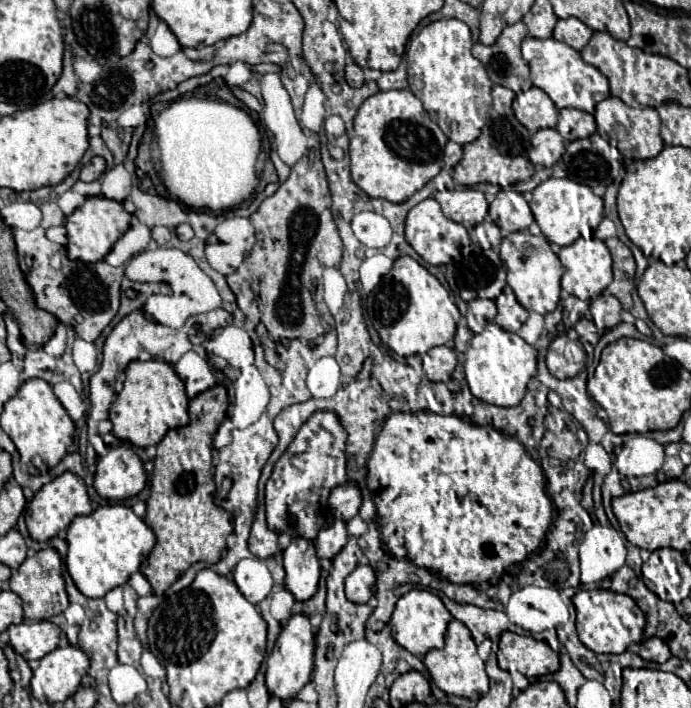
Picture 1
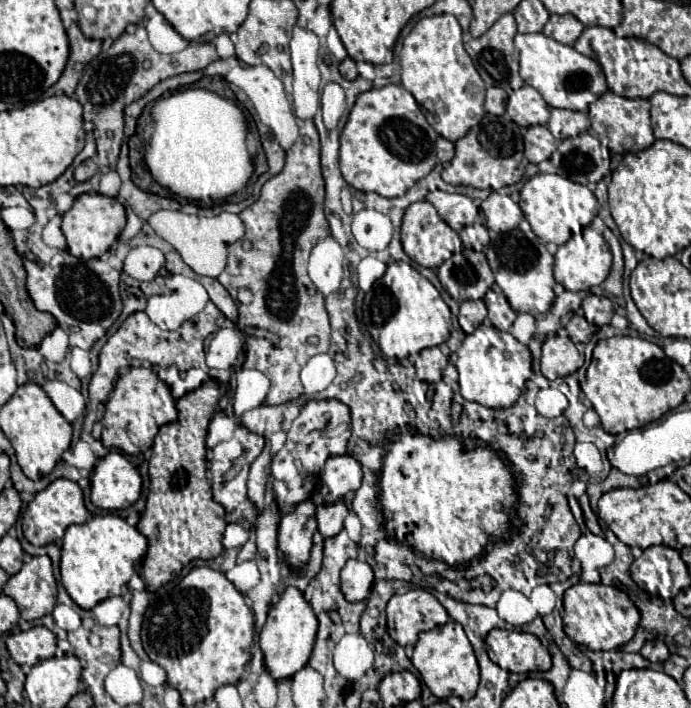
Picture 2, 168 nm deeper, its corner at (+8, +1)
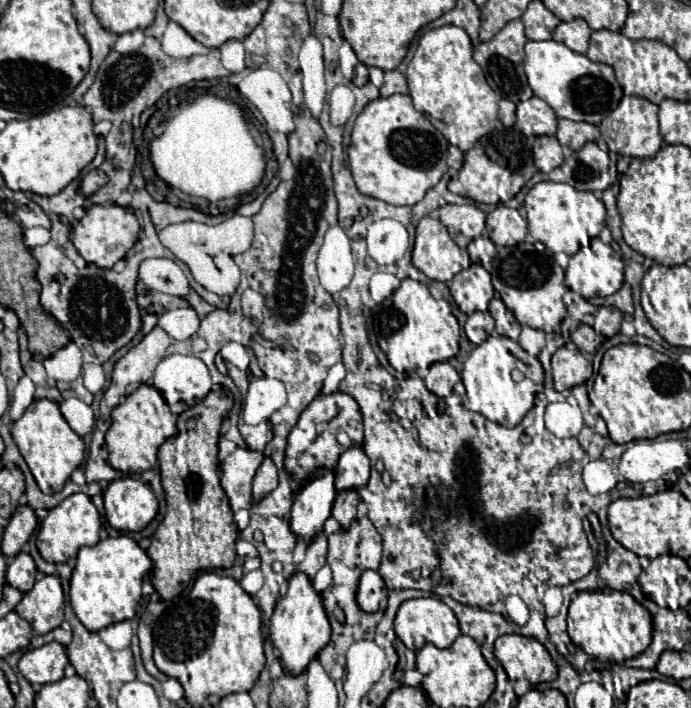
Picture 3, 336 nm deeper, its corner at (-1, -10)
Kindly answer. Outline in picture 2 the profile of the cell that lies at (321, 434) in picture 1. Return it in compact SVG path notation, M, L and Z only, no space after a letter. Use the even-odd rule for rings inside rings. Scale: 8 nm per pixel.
M335 399L305 403L299 417L291 423L291 429L287 431L287 441L283 449L271 461L269 485L275 503L283 515L291 513L295 505L311 499L319 491L321 471L327 457L343 455L347 451L349 435L351 435L351 419L349 419L347 405Z

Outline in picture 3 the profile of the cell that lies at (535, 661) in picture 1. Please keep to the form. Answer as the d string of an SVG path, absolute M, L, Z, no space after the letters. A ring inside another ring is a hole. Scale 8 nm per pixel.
M522 634L500 636L494 654L510 680L528 680L530 684L552 682L558 672L548 650L534 638Z

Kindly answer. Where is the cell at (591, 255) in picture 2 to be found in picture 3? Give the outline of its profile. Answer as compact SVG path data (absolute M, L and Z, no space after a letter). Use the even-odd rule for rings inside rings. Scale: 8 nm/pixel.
M592 238L588 246L570 256L566 270L566 286L584 298L610 296L624 282L624 262L612 246L600 238Z

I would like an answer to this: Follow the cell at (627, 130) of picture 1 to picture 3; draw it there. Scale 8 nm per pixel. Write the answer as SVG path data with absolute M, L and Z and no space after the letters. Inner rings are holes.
M624 96L616 110L612 110L600 124L601 135L614 146L614 152L630 158L652 158L660 146L662 136L658 130L658 106L640 96Z

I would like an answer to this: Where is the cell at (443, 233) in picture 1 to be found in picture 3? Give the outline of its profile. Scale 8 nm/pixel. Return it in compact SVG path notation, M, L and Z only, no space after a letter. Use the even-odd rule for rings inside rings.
M426 216L416 228L412 264L432 280L450 282L471 260L467 249L456 246L440 220Z

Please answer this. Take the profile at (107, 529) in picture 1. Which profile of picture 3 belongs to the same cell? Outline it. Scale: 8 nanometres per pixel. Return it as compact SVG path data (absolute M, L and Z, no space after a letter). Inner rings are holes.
M106 538L94 546L84 546L78 552L76 568L70 580L70 604L78 620L90 632L98 632L110 624L136 616L136 606L142 596L142 582L152 568L148 554L130 538Z

